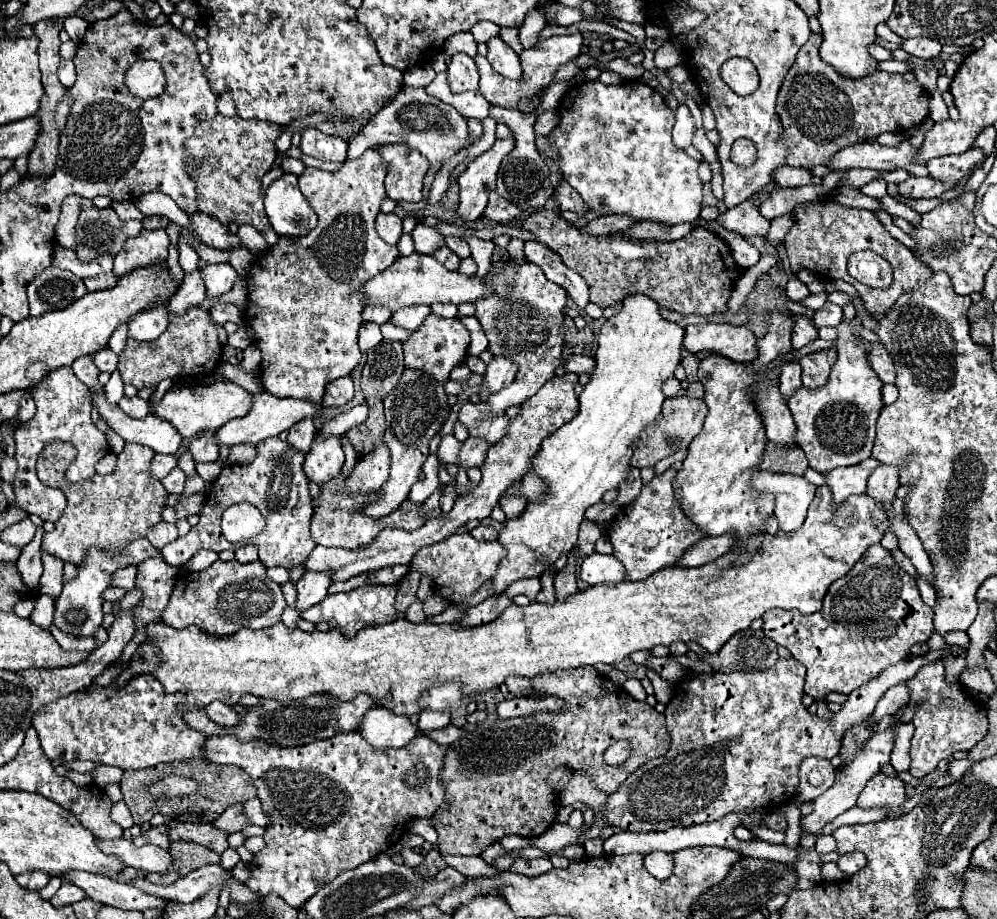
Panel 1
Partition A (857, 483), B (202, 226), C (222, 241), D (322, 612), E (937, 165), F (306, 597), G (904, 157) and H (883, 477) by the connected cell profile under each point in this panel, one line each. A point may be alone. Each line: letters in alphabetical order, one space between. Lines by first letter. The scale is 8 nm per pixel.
A
B C
D
E
F
G
H

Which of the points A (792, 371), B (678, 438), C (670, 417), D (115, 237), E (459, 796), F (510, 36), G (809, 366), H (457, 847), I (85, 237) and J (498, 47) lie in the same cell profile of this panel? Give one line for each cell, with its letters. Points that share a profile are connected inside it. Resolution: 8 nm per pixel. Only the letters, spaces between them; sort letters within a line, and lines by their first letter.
A
B C
D I
E H
F
G
J

